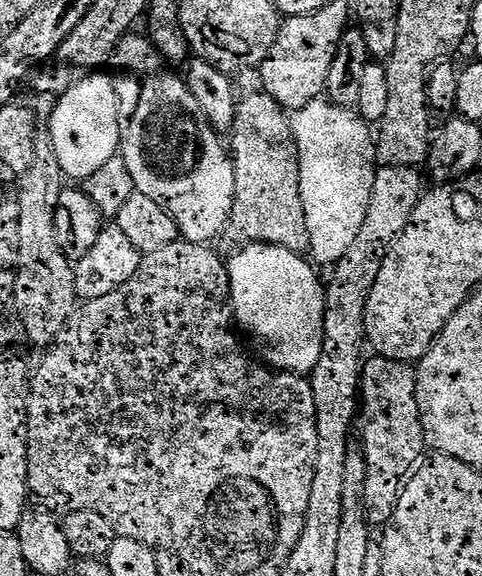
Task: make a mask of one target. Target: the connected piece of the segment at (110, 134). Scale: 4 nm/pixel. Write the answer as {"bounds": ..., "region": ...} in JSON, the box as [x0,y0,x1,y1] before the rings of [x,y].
{"bounds":[49,74,119,182],"region":[[[92,74],[66,89],[51,112],[49,143],[57,154],[57,162],[61,162],[64,177],[72,176],[79,182],[97,174],[119,152],[119,99],[114,79],[103,75],[107,74]]]}

